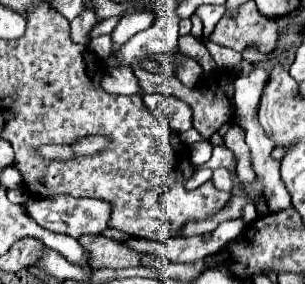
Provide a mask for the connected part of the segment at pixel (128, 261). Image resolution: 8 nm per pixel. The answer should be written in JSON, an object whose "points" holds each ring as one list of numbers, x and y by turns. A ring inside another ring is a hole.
{"points":[[86,236,80,238,82,246,90,254,90,264,94,268,130,268,140,266,140,254,126,248,124,244,104,238,104,236]]}

